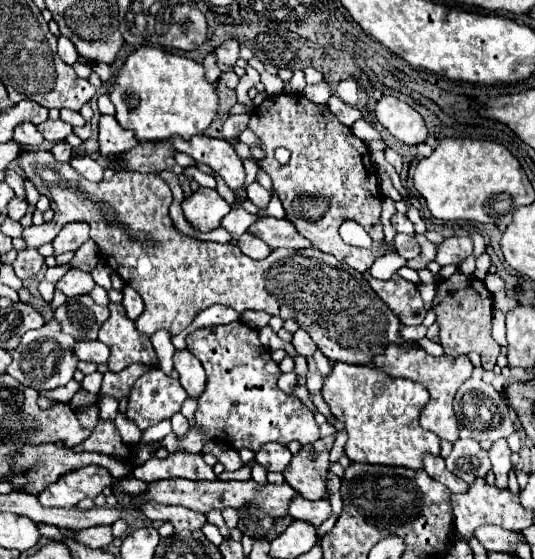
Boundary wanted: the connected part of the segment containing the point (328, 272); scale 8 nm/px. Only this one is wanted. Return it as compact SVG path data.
M19 146L17 164L25 172L25 178L37 188L37 192L51 200L51 210L54 212L50 222L25 228L21 238L27 242L29 248L39 248L45 242L51 242L67 224L67 220L87 222L91 226L91 238L99 244L101 258L115 274L123 278L125 284L137 290L145 302L145 312L141 314L141 320L135 322L141 334L151 336L153 332L167 328L175 336L185 330L201 310L213 304L223 304L231 306L237 312L263 310L271 316L281 316L283 310L293 310L293 320L311 336L311 340L329 360L343 360L349 364L371 364L371 358L375 354L381 354L385 350L385 344L389 342L399 342L403 346L415 344L405 342L399 336L401 322L397 320L397 316L393 316L393 312L389 312L387 304L381 302L381 298L373 292L361 272L355 272L353 268L341 262L325 264L323 252L317 248L277 248L265 260L255 262L245 256L235 244L199 242L195 238L179 234L167 212L167 200L173 200L173 196L169 186L159 178L159 174L119 170L115 172L113 180L93 184L81 174L77 174L69 162L57 162L47 150L33 150L25 146Z

